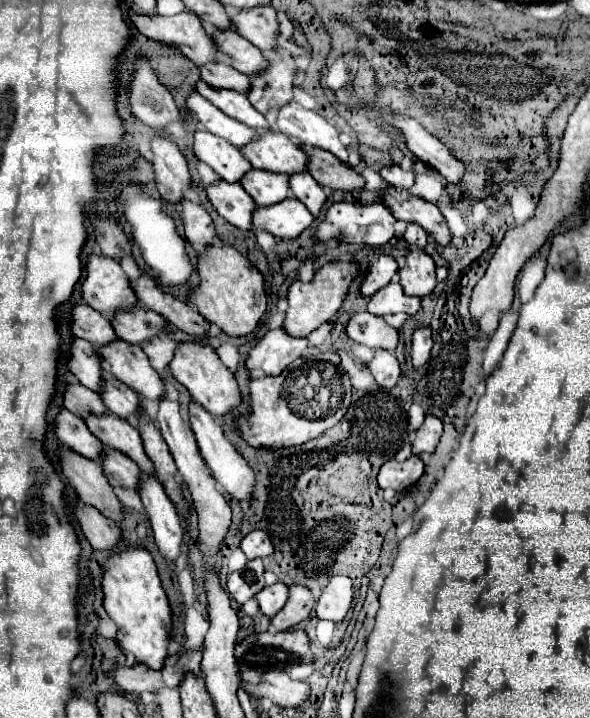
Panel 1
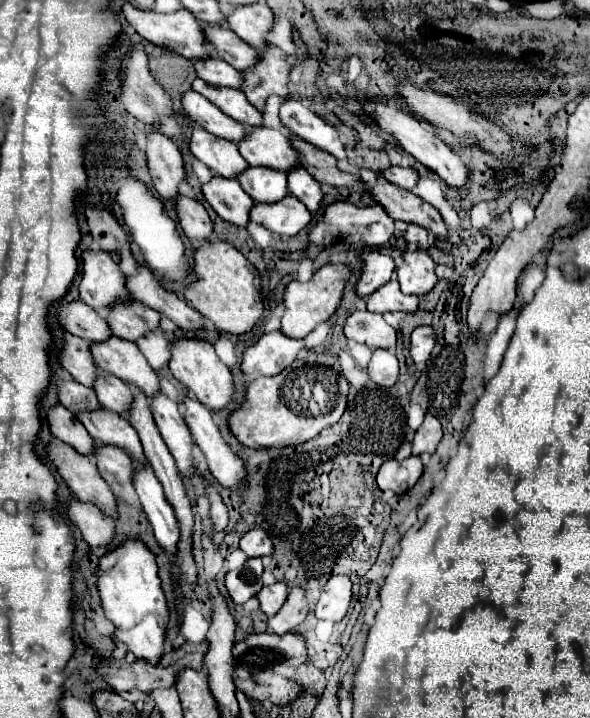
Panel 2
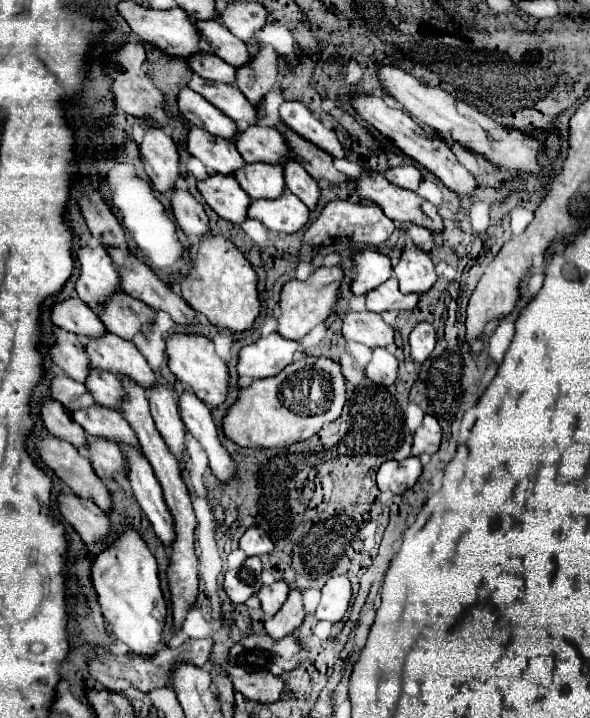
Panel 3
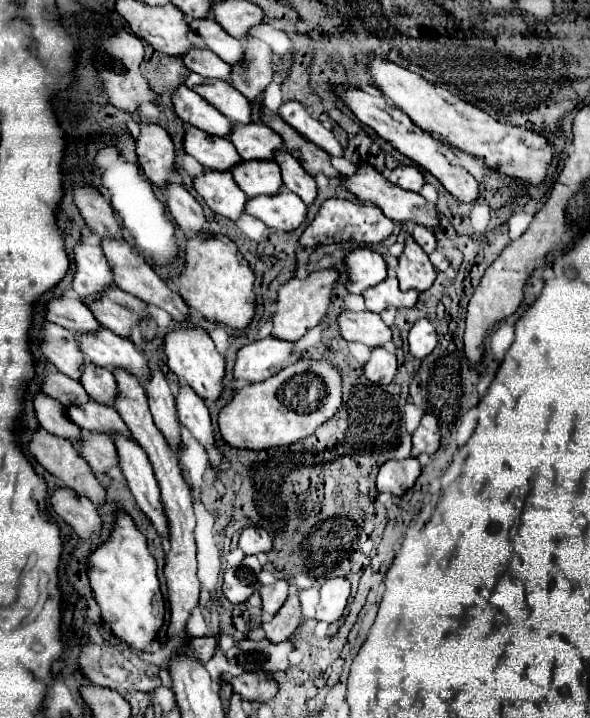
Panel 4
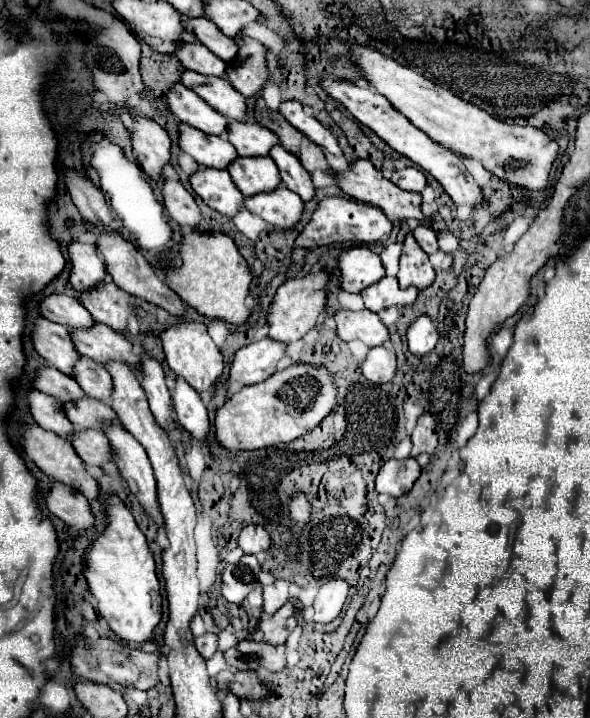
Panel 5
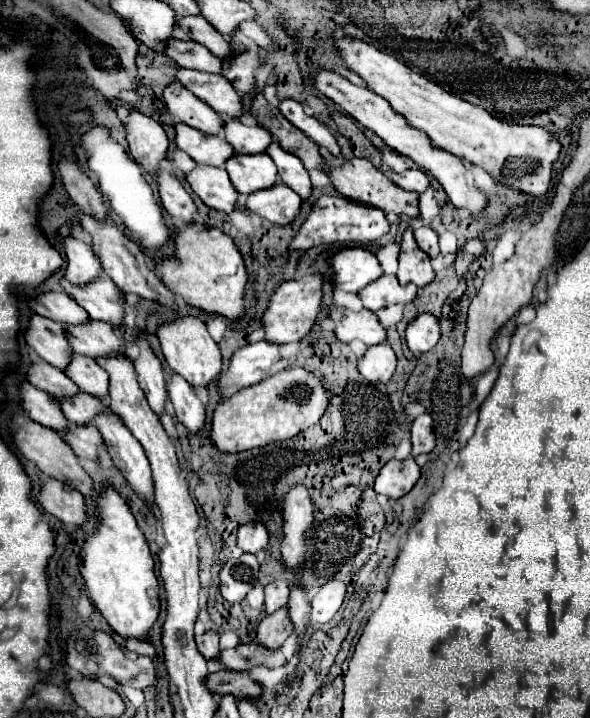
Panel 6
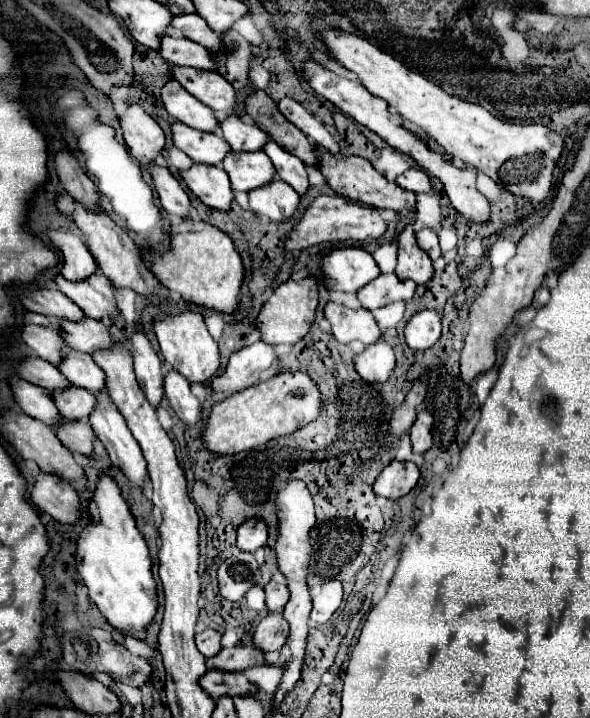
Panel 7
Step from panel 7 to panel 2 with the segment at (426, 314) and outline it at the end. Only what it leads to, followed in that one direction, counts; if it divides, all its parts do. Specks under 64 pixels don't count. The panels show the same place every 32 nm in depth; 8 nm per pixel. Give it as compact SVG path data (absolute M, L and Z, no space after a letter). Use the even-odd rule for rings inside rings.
M418 326L410 336L410 356L414 364L426 362L434 348L434 330L432 326Z

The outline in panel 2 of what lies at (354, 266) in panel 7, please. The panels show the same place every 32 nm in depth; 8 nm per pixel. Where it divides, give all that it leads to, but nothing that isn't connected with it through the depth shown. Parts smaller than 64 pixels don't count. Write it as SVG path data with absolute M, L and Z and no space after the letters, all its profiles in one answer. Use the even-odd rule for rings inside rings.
M364 252L360 260L362 260L362 272L354 290L358 296L368 296L392 278L394 262L390 256L384 256L380 252Z

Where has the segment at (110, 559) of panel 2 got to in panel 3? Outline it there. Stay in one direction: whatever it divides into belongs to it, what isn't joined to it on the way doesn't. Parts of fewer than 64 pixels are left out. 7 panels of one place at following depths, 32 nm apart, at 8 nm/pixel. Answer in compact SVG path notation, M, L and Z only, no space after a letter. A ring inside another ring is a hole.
M126 524L122 532L118 532L116 542L112 542L108 548L104 548L100 554L96 554L94 564L92 564L92 584L98 594L98 604L102 608L102 614L106 622L112 626L112 632L116 640L128 644L128 648L134 654L154 654L156 644L160 644L160 632L164 628L166 620L166 602L160 590L160 580L158 580L158 568L156 568L156 558L150 554L146 548L146 542L142 536Z

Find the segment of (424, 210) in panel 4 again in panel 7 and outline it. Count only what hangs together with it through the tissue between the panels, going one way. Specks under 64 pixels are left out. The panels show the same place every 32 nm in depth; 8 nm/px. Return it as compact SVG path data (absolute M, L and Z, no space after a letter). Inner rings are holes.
M316 148L316 158L320 160L320 164L316 164L316 168L322 172L328 186L336 194L346 196L352 202L362 202L362 204L368 204L368 206L374 206L374 208L390 208L394 212L398 212L402 208L408 208L408 210L414 212L416 196L412 192L388 182L382 174L378 174L374 170L374 166L368 160L364 160L360 156L342 156L342 154L320 152L318 148Z

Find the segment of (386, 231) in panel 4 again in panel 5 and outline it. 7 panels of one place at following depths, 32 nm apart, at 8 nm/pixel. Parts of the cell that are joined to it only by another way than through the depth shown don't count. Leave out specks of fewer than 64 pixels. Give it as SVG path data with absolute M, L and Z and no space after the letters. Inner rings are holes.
M344 196L338 198L322 198L318 202L318 208L314 210L310 222L304 226L304 230L298 234L294 246L296 248L316 248L322 244L334 244L334 242L378 242L382 236L388 236L392 230L392 222L384 216L384 212L376 206L368 206L362 202L348 200Z

